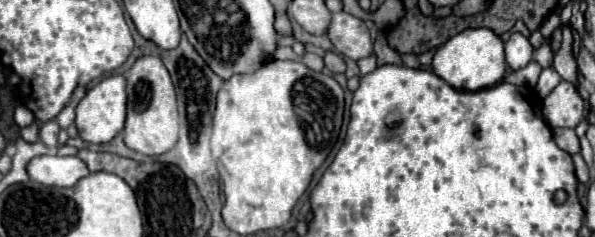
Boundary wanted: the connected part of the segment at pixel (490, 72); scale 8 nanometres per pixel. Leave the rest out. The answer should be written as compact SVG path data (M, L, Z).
M468 28L436 50L432 68L440 78L444 78L450 86L458 90L480 90L494 86L506 74L504 42L490 28Z

